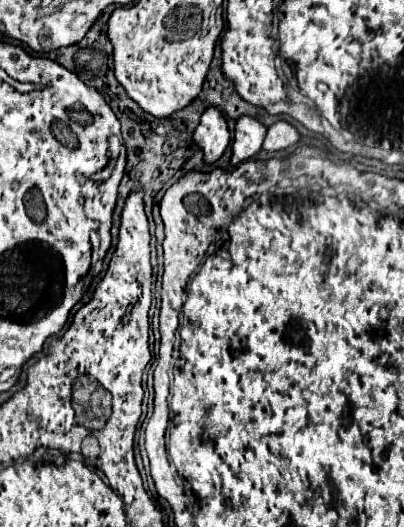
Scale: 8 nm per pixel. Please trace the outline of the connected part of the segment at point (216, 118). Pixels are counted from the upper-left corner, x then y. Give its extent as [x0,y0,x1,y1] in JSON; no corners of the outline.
[193,107,229,163]

